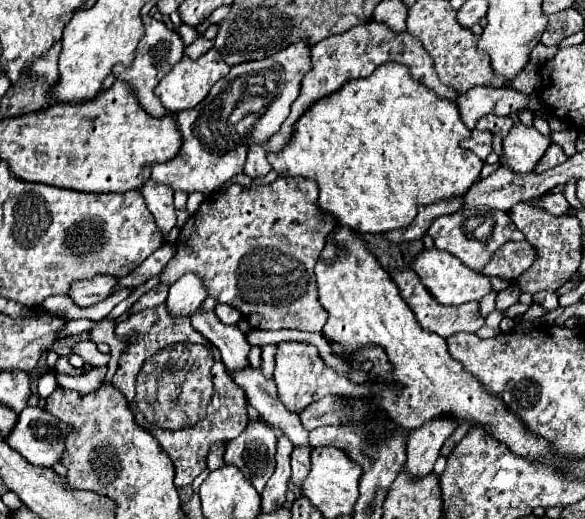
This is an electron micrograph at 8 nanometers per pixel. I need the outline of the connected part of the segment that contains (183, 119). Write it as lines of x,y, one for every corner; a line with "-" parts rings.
304,39
264,59
230,67
230,73
216,81
200,105
176,113
176,125
182,133
182,147
174,159
152,167
152,179
158,183
168,183
174,191
200,191
208,195
230,177
242,173
248,147
268,141
268,137
280,129
290,113
292,101
300,95
302,77
310,69
310,43

